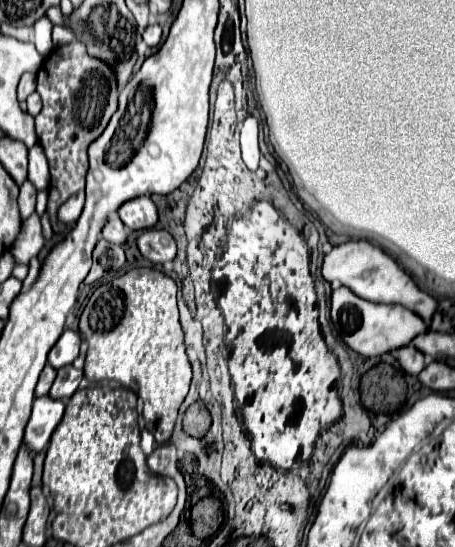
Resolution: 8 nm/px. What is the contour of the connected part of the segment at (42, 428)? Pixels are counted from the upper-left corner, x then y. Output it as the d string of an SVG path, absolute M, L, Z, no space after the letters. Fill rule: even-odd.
M42 396L34 400L32 416L26 426L24 440L30 446L32 452L40 452L44 446L48 446L50 436L64 414L64 402L54 400L50 396Z

